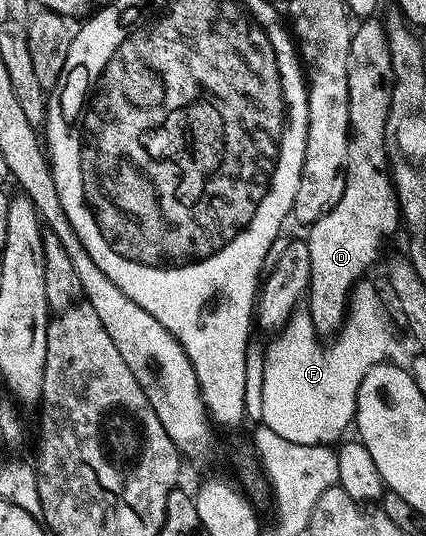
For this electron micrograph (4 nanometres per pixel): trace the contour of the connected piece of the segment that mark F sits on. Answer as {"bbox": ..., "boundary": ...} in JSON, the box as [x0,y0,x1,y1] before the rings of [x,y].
{"bbox":[261,280,395,446],"boundary":[[[367,280],[360,281],[359,285],[355,287],[351,295],[351,301],[347,308],[347,316],[343,319],[343,327],[340,328],[338,334],[334,335],[334,337],[328,341],[331,343],[329,343],[324,350],[319,347],[319,342],[321,342],[320,335],[315,333],[315,325],[313,324],[310,314],[307,312],[293,313],[291,318],[284,323],[282,329],[278,331],[277,336],[279,336],[279,339],[277,339],[268,350],[265,350],[264,388],[262,389],[262,411],[264,414],[261,417],[261,422],[268,425],[269,428],[273,428],[274,432],[277,432],[278,436],[281,436],[282,439],[291,440],[296,444],[330,446],[338,443],[340,439],[346,435],[343,433],[345,433],[347,429],[349,431],[352,429],[355,421],[355,409],[357,408],[357,396],[359,395],[359,389],[361,388],[361,380],[365,380],[365,376],[376,364],[386,363],[388,359],[390,359],[387,357],[390,356],[391,349],[395,346],[395,334],[391,331],[391,318],[387,315],[387,310],[383,307],[383,302],[379,299],[378,292],[367,283]]]}

